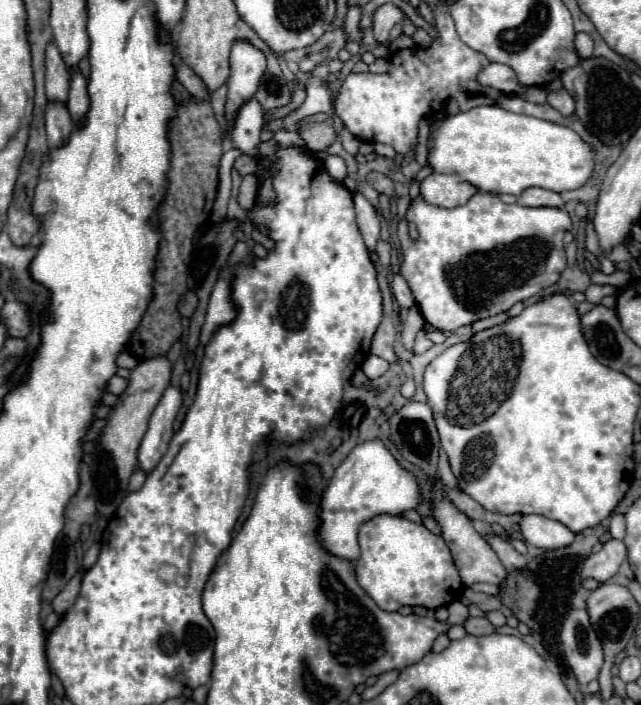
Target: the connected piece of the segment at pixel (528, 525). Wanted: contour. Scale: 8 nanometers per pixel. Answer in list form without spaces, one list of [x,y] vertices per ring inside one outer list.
[[[536,514],[522,516],[520,532],[528,544],[542,550],[564,548],[574,540],[574,532],[570,532],[564,524]]]

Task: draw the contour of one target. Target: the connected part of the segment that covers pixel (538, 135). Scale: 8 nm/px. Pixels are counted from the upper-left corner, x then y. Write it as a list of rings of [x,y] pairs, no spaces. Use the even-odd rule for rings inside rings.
[[[478,106],[468,112],[448,116],[432,132],[432,140],[434,144],[428,156],[428,164],[436,172],[456,172],[460,180],[476,184],[478,190],[490,194],[520,196],[530,186],[540,186],[552,192],[576,190],[582,184],[586,184],[594,170],[594,148],[588,142],[584,142],[572,128],[524,114],[514,114],[500,106]]]

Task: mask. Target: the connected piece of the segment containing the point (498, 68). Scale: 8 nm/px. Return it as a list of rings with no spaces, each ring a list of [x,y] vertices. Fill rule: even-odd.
[[[490,64],[490,66],[486,66],[480,72],[478,80],[480,80],[480,84],[496,88],[496,90],[506,92],[506,94],[522,94],[524,90],[528,90],[526,86],[522,86],[518,82],[516,72],[506,64]]]

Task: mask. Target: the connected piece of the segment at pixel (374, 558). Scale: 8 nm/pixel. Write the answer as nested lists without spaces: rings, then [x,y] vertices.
[[[376,516],[360,528],[358,542],[362,552],[356,560],[356,576],[380,608],[388,612],[400,606],[440,608],[462,596],[462,580],[448,546],[426,526],[402,516]]]

